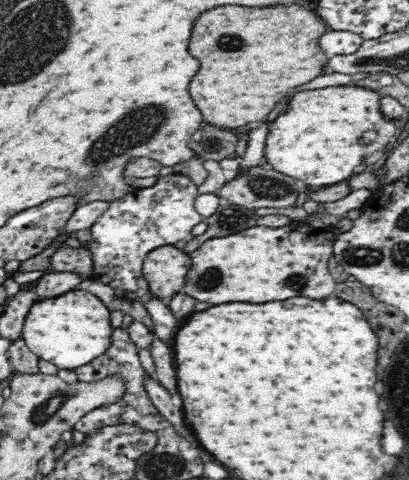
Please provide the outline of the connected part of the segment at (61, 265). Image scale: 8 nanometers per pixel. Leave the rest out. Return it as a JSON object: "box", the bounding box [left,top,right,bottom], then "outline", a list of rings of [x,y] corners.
{"box":[48,232,93,280],"outline":[[[66,232],[53,240],[55,243],[58,243],[58,248],[48,257],[48,262],[50,262],[49,271],[73,271],[83,280],[91,278],[93,259],[90,250],[86,244],[81,244],[80,247],[72,247],[66,244],[65,241],[70,235],[72,234]]]}

